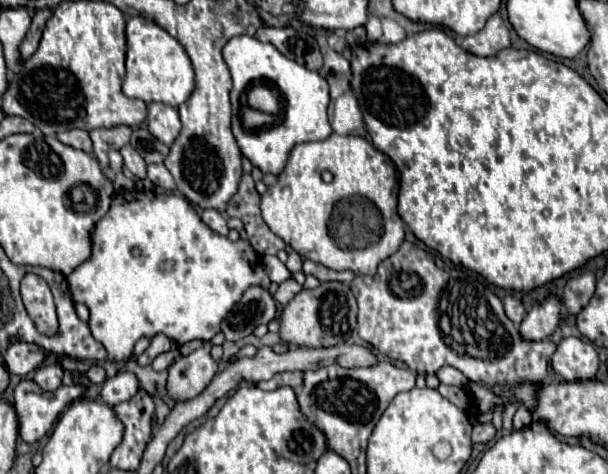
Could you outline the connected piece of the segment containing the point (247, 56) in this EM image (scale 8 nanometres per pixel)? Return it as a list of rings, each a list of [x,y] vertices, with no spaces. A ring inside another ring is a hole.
[[[234,36],[222,48],[224,62],[232,74],[232,132],[240,152],[264,174],[280,174],[288,162],[288,156],[296,144],[302,142],[316,142],[324,140],[332,134],[332,126],[328,122],[328,82],[318,72],[308,70],[306,66],[296,64],[294,60],[280,54],[272,44],[264,44],[252,36]],[[254,80],[268,80],[272,82],[284,98],[284,114],[276,116],[270,126],[254,126],[244,128],[242,122],[242,96],[250,88]]]

